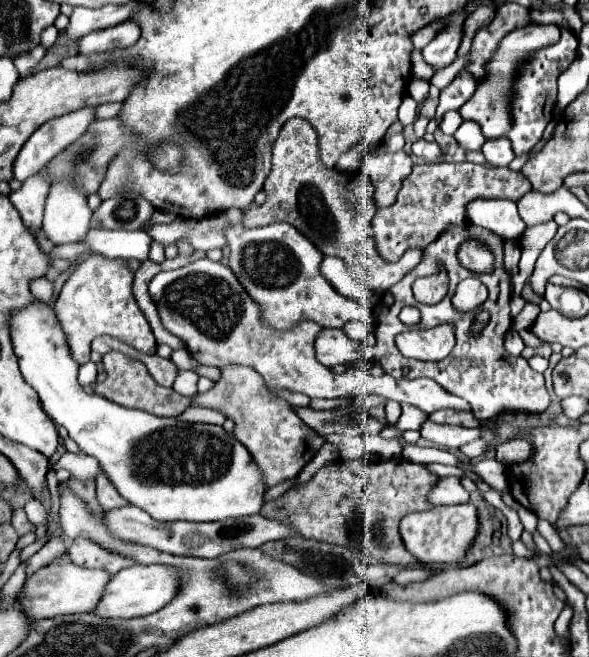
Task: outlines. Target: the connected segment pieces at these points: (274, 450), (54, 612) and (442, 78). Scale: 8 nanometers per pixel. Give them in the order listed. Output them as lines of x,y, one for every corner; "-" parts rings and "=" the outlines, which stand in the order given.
226,366
226,368
222,368
220,382
216,382
216,386
212,390
204,392
204,394
196,394
194,404
196,406
206,406
206,408
216,408
226,418
232,418
236,422
234,436
250,450
254,462
262,468
264,482
268,486
276,486
276,484
280,484
280,482
284,482
288,478
296,478
298,472
312,460
312,456
316,454
316,448
320,444
324,444
322,436
318,432
314,432
314,430
308,430
308,426
292,412
292,406
288,406
288,402
284,402
280,398
272,398
268,394
262,376
256,370
248,368
248,366
=
62,560
62,562
48,564
48,566
40,568
36,574
28,576
20,596
22,596
22,604
24,604
30,620
54,618
60,614
92,612
96,608
96,602
102,600
104,588
110,578
112,578
110,572
88,570
88,568
80,568
80,566
72,564
70,560
=
466,56
466,58
456,58
456,60
454,60
450,66
442,68
440,72
436,72
436,74
432,76
430,84
432,84
432,86
436,86
438,90
446,88
446,86
448,86
448,84
454,80
454,76
456,76
456,74
458,74
458,72
460,72
464,66
466,66
466,64
464,64
466,60
468,60
468,56

